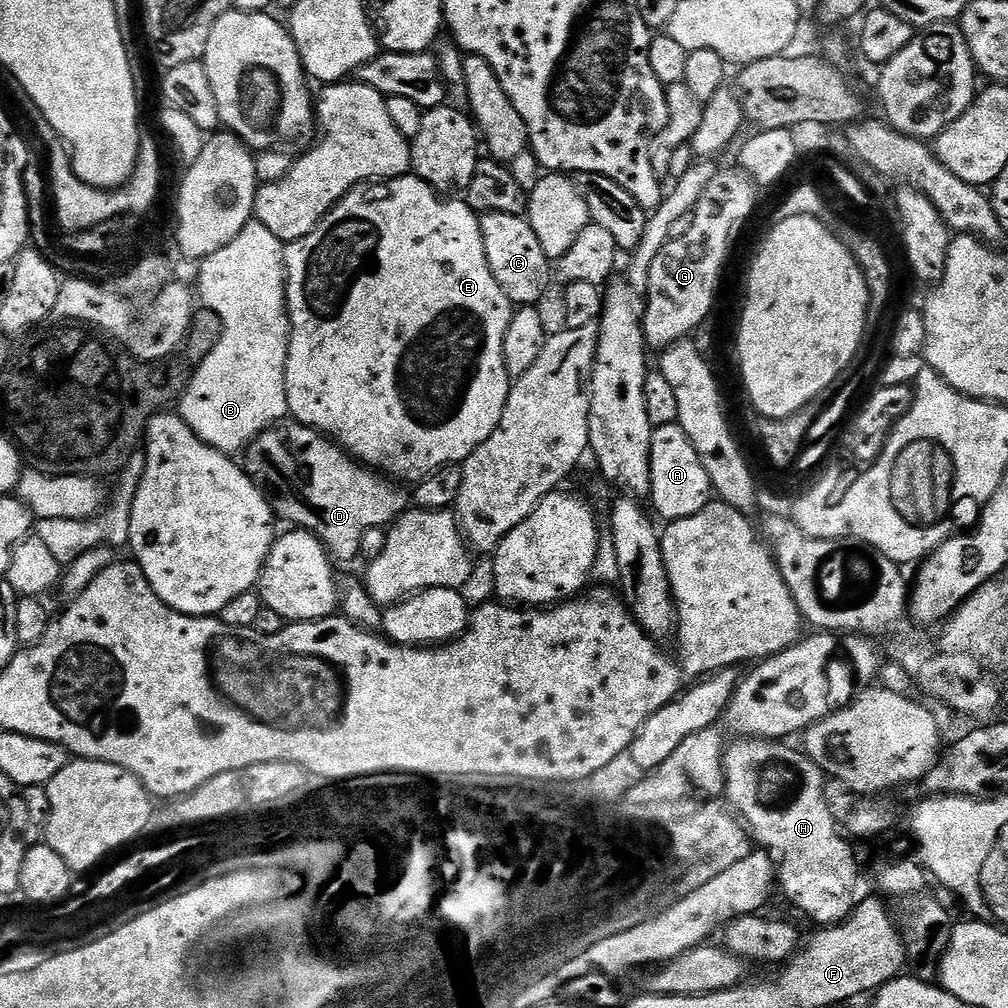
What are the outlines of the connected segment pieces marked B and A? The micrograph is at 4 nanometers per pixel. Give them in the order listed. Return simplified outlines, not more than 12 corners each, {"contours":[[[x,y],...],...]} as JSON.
{"contours":[[[249,222],[200,264],[232,352],[178,415],[243,453],[289,415],[284,246]],[[679,425],[652,434],[650,503],[664,522],[713,499],[698,450]]]}

